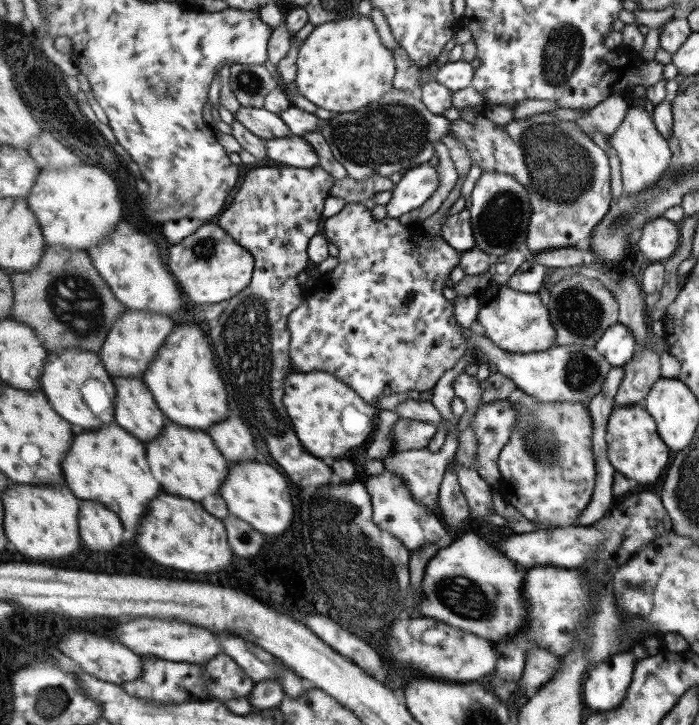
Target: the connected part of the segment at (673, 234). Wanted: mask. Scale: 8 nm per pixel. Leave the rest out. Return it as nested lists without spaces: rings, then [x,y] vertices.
[[[658,216],[643,224],[635,246],[650,263],[663,263],[677,250],[679,240],[676,223]]]

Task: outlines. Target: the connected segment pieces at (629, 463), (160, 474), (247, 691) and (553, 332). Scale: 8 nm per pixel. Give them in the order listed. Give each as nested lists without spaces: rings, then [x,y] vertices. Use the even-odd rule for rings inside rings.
[[[639,403],[612,408],[607,419],[604,439],[606,455],[611,466],[619,474],[623,474],[625,479],[635,480],[636,484],[653,484],[671,460],[672,452],[660,439],[655,421]]]
[[[169,422],[169,432],[165,432],[165,440],[157,440],[157,444],[149,444],[149,464],[153,464],[153,472],[157,472],[157,480],[165,484],[165,490],[173,496],[183,496],[195,502],[203,502],[205,498],[219,492],[223,480],[229,476],[229,462],[223,458],[213,438],[205,432],[181,428]]]
[[[231,655],[216,656],[207,668],[207,693],[213,699],[227,703],[236,698],[249,697],[257,685]]]
[[[497,283],[487,294],[487,300],[481,304],[478,320],[485,327],[487,336],[497,346],[513,354],[547,352],[557,345],[557,329],[551,320],[548,305],[541,302],[541,296],[538,293],[513,290],[507,283]]]

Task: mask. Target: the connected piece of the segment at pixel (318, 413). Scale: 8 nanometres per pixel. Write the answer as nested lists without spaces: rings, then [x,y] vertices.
[[[327,372],[289,376],[289,384],[285,386],[285,406],[307,452],[327,461],[344,458],[351,448],[365,444],[377,426],[375,418],[378,418],[378,410],[375,405],[369,404],[348,384]]]

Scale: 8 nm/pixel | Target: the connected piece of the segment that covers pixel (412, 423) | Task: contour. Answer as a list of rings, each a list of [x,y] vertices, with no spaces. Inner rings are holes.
[[[400,417],[395,423],[395,442],[398,452],[406,450],[425,450],[433,436],[437,434],[437,426],[421,420]]]

